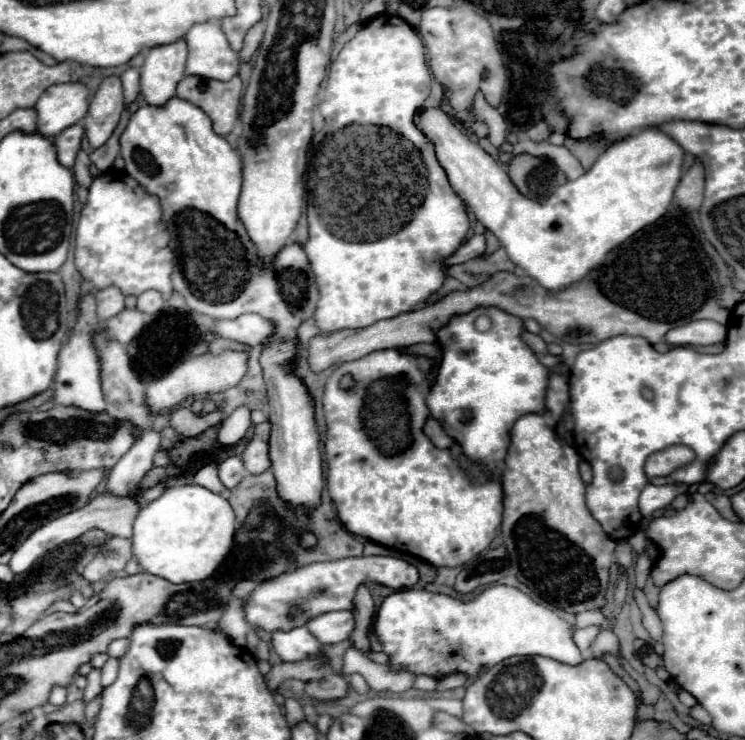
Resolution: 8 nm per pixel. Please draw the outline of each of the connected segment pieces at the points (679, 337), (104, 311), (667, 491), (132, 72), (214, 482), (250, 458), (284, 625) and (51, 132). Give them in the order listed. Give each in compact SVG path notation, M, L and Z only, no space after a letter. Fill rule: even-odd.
M711 319L687 323L685 327L669 331L665 337L665 341L671 345L713 345L723 343L725 339L727 339L727 327Z
M107 287L95 293L95 301L97 301L97 317L101 321L111 319L113 315L121 313L125 309L125 297L117 287Z
M649 483L639 495L639 511L641 511L641 515L649 517L651 513L667 507L683 491L687 491L687 485L679 485L679 483L653 485L653 483Z
M131 67L123 73L123 93L125 93L125 101L129 103L131 111L137 111L140 107L135 103L135 97L140 91L139 80L139 69L135 69L135 67Z
M205 465L197 471L197 475L193 479L189 479L189 483L197 483L197 485L203 485L207 487L209 491L213 493L221 493L223 491L223 485L217 477L217 467L215 465Z
M261 423L255 425L253 439L247 443L241 459L245 463L245 469L253 475L261 475L271 467L269 459L269 433L271 433L271 423Z
M349 557L331 563L311 563L257 585L245 603L247 621L249 625L261 627L267 633L273 633L277 629L289 631L305 625L311 617L317 617L321 613L353 609L355 589L361 583L379 583L391 589L407 589L413 587L417 579L417 569L405 559L397 557Z
M81 83L53 85L43 91L33 109L37 113L37 133L43 137L55 137L87 115L87 87Z

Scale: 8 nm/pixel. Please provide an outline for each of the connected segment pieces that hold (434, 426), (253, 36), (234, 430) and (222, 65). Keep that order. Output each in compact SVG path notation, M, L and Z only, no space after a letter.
M429 417L427 419L427 425L425 425L425 435L437 445L437 447L441 447L441 449L447 449L447 447L451 447L455 441L443 431L443 427L441 427L441 423L437 421L437 419L433 419L433 417Z
M259 21L255 27L249 29L249 33L245 37L245 45L239 51L239 57L253 57L253 53L257 51L257 47L259 47L259 43L263 39L263 31L265 31L265 23L263 21Z
M239 407L223 421L223 425L219 429L219 445L223 445L223 447L235 445L237 441L241 441L245 437L249 425L251 425L251 411L247 407Z
M213 21L193 25L185 41L189 45L189 57L185 75L199 75L205 79L229 81L239 71L237 53L229 47L225 33Z

